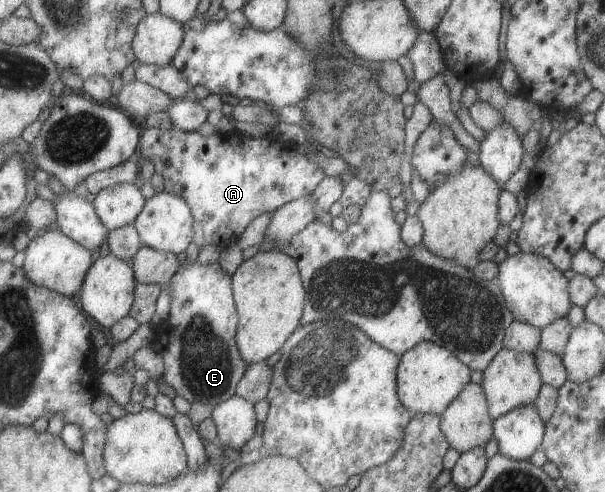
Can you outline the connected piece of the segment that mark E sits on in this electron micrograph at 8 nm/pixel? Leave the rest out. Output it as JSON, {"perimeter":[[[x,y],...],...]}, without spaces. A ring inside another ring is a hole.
{"perimeter":[[[195,261],[185,266],[169,283],[171,308],[169,317],[161,319],[154,331],[153,350],[166,361],[163,381],[191,404],[203,402],[212,407],[235,395],[249,363],[240,356],[236,344],[237,306],[234,304],[233,277],[217,261],[203,265]]]}

